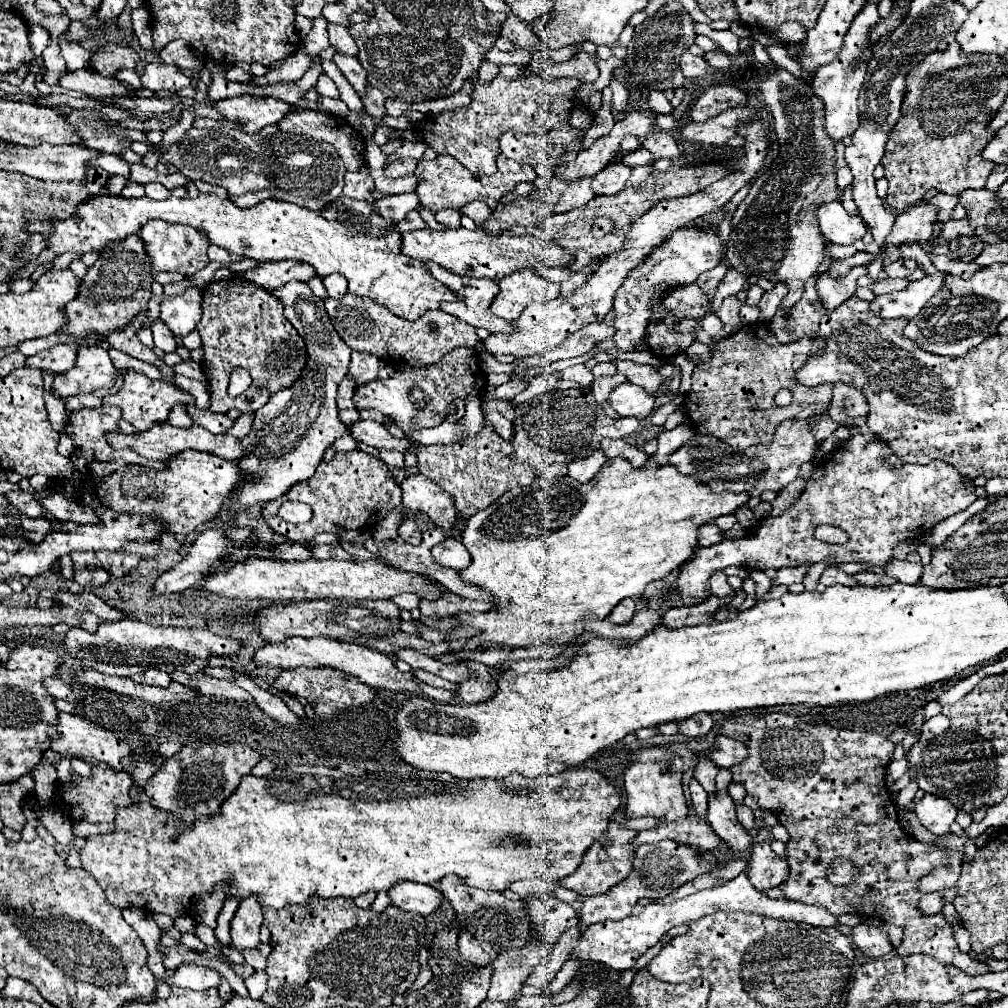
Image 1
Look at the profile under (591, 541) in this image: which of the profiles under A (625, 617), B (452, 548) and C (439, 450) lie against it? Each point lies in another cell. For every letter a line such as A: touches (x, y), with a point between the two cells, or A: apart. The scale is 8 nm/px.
A: touches (619, 604)
B: touches (468, 553)
C: touches (495, 501)

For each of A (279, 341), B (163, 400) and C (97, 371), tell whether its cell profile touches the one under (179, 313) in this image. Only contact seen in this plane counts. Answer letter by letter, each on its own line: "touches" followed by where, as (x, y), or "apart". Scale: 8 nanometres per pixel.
A: touches (201, 309)
B: apart
C: apart

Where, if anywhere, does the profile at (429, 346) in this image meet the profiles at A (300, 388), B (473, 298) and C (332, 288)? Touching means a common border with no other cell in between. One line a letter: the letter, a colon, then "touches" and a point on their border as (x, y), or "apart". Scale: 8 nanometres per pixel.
A: touches (334, 327)
B: touches (458, 318)
C: touches (336, 298)

